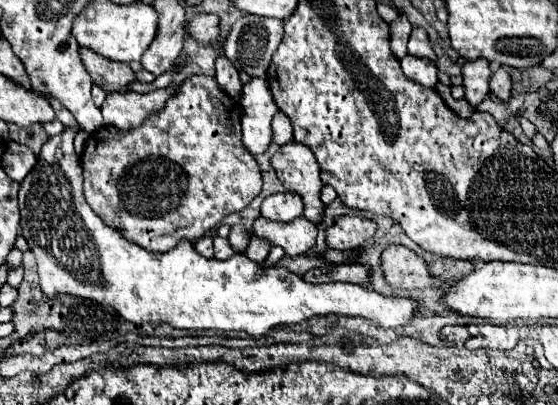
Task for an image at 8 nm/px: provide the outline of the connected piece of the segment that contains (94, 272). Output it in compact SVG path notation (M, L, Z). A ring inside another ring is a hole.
M64 127L64 131L60 135L54 135L50 137L42 151L40 151L40 157L38 157L38 163L34 167L34 171L22 181L20 185L20 193L18 193L18 199L20 199L20 213L22 213L22 221L20 221L20 227L22 227L22 235L24 239L28 241L30 245L30 251L36 255L36 261L38 261L38 275L40 275L40 289L42 293L46 295L46 299L54 299L56 295L74 295L74 297L82 297L82 299L90 299L90 301L96 301L96 303L106 303L106 305L112 305L126 321L132 321L132 323L144 323L144 321L150 321L150 323L170 323L174 329L190 329L190 331L224 331L224 333L232 333L232 331L244 331L252 337L260 337L260 335L266 335L272 327L278 327L278 325L296 325L296 323L302 323L310 317L316 317L316 315L346 315L346 317L364 317L368 321L372 321L376 327L380 329L396 329L396 327L404 327L410 323L410 319L414 317L416 309L418 309L418 303L410 297L388 297L388 295L382 295L382 293L376 293L372 291L370 287L366 285L358 285L358 283L326 283L326 285L314 285L314 283L308 283L304 281L300 275L288 271L286 267L262 267L254 261L250 261L246 255L242 253L236 253L232 255L230 259L226 261L218 261L218 259L206 259L202 255L198 255L194 251L194 245L192 243L178 243L178 247L174 251L168 251L168 253L150 253L142 247L138 247L136 243L130 243L126 239L122 239L120 231L114 231L112 227L106 227L106 223L102 223L102 219L98 219L98 215L90 209L90 205L86 203L84 195L82 195L82 167L80 167L80 157L76 155L74 151L74 137L76 137L76 129L72 127Z

